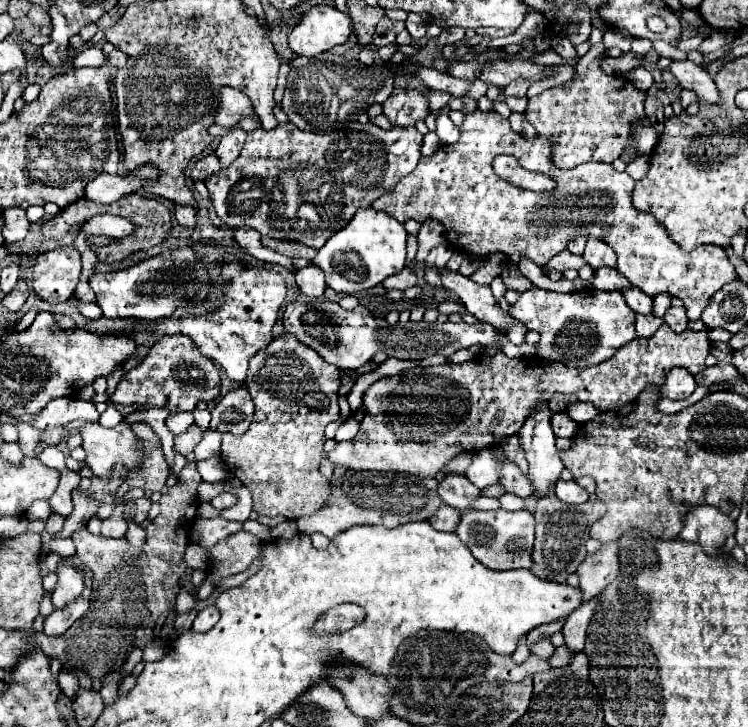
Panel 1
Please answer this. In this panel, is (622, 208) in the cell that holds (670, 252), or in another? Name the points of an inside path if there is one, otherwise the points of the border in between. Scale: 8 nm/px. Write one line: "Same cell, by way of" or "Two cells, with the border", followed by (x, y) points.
Same cell, by way of (647, 229)

